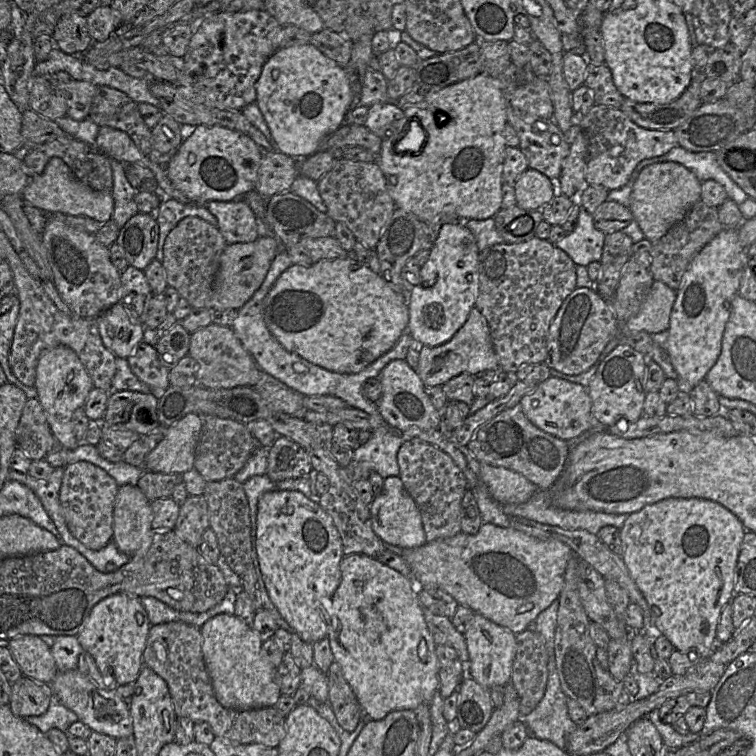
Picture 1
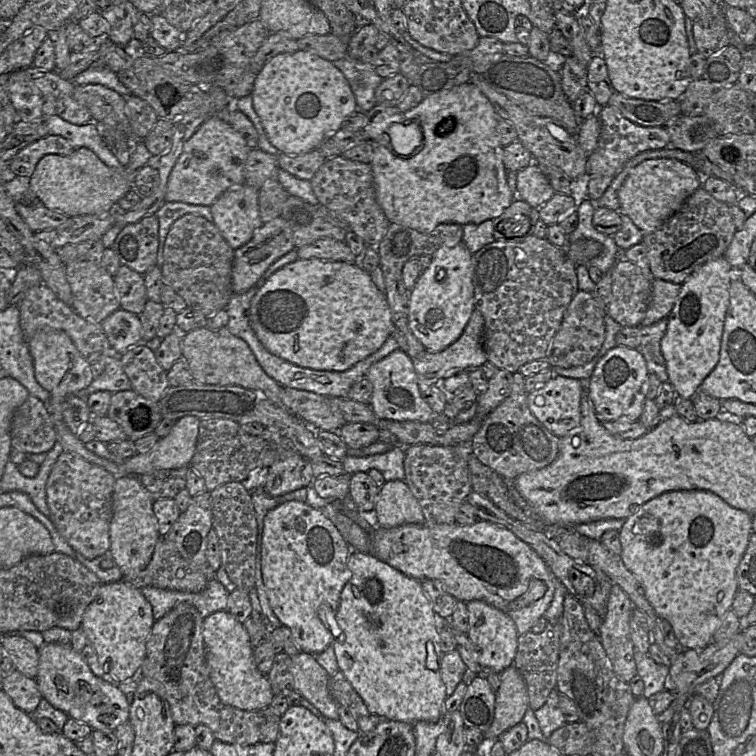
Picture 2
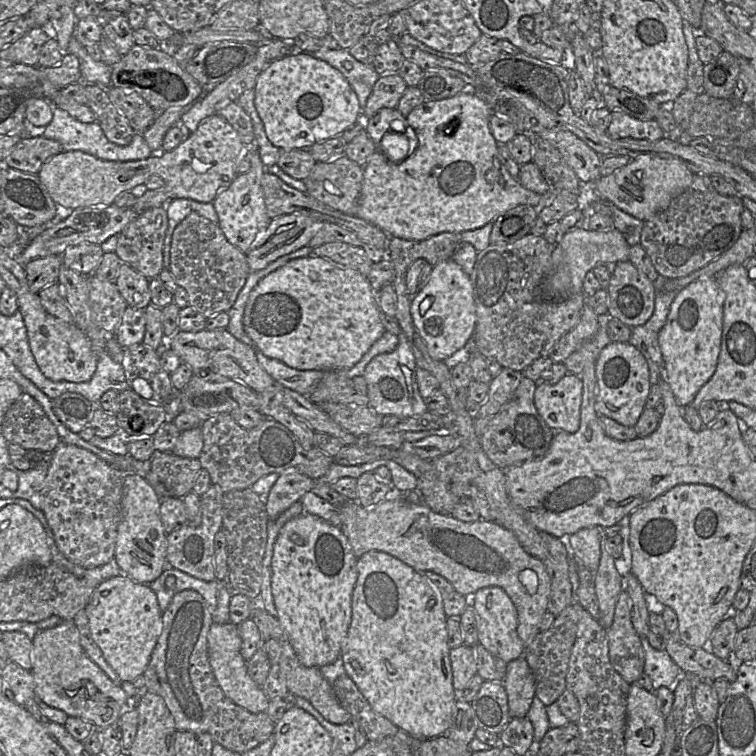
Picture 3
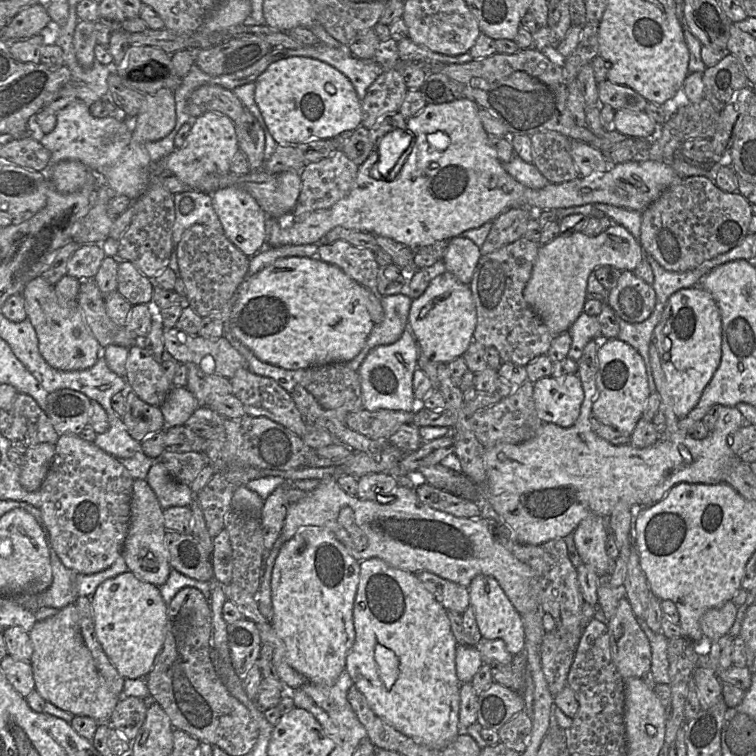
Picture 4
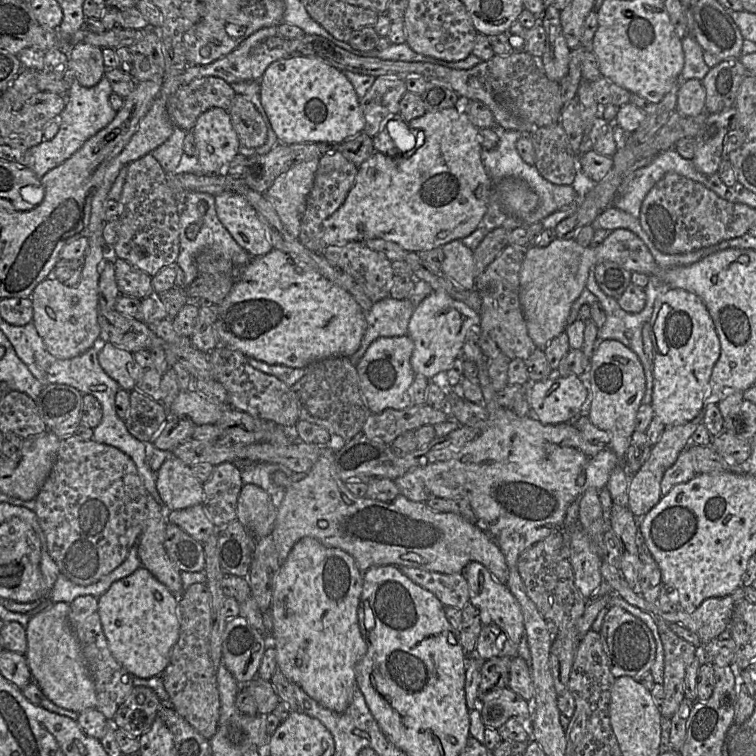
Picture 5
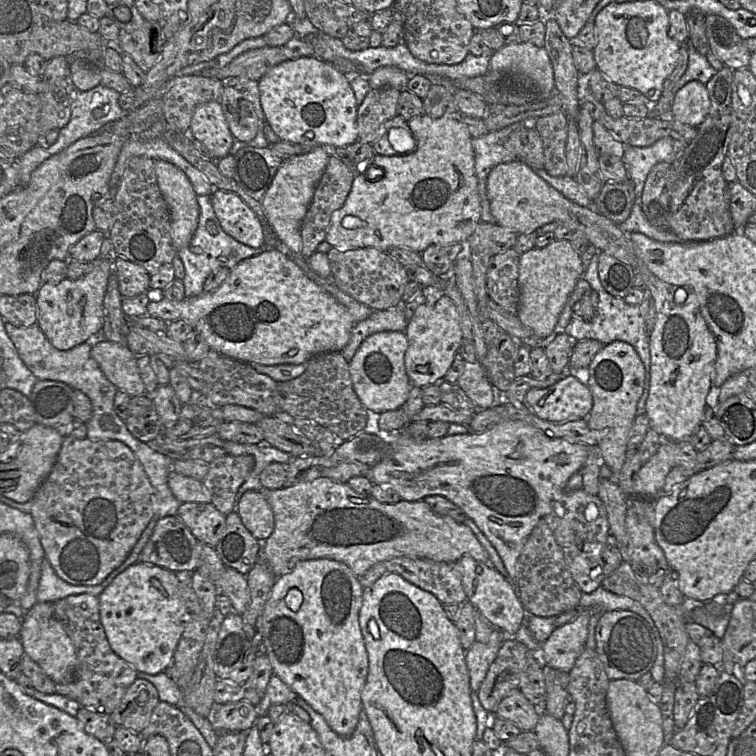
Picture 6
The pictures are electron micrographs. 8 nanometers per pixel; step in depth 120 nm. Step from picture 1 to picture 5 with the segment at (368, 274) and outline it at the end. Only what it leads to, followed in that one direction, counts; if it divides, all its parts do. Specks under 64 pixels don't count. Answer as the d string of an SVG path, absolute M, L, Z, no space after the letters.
M273 248L263 256L252 257L240 269L240 278L217 307L215 327L221 346L269 365L305 368L317 360L353 355L360 347L367 323L364 310L349 292L306 263Z

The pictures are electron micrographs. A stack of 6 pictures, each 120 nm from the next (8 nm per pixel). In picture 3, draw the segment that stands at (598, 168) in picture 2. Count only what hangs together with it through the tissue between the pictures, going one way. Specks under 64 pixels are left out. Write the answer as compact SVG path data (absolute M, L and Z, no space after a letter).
M622 111L611 112L611 122L606 132L613 139L633 138L658 141L665 137L656 119L641 121Z

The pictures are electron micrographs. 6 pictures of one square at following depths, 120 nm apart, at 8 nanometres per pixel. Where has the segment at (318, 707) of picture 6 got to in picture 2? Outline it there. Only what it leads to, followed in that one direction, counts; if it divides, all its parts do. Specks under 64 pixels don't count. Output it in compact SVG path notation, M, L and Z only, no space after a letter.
M287 501L280 504L279 506L268 511L264 518L264 528L262 534L262 548L261 548L261 566L262 566L262 576L265 591L268 596L269 603L282 623L283 626L288 627L293 635L296 645L298 646L300 652L311 653L317 655L323 652L331 643L334 641L334 637L330 631L329 624L327 622L325 613L323 613L321 606L325 605L331 608L331 611L336 611L340 604L340 596L344 586L350 580L352 573L347 567L347 560L352 549L349 544L344 540L335 525L328 519L321 510L311 507L305 502L300 501Z

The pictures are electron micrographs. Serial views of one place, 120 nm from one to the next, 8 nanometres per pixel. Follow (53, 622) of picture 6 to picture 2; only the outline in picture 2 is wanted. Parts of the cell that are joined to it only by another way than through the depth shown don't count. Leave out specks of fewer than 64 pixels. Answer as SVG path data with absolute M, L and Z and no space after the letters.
M44 643L39 648L38 672L35 678L42 698L69 718L86 723L93 730L114 731L129 721L130 707L119 686L96 676L82 655L71 644Z

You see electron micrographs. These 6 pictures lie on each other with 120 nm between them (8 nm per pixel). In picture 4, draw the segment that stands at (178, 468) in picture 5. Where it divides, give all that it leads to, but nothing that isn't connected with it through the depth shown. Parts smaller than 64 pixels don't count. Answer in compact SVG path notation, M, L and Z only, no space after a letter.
M160 460L150 467L146 481L163 509L190 506L195 499L190 485L176 481Z

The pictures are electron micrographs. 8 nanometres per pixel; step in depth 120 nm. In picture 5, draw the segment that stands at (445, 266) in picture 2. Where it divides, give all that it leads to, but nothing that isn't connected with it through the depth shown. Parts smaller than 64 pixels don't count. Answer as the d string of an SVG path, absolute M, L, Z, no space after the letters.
M433 290L417 307L408 324L408 336L414 342L410 359L415 374L431 379L446 372L454 360L463 354L463 345L472 326L480 324L480 314L464 302L454 299L445 290Z

